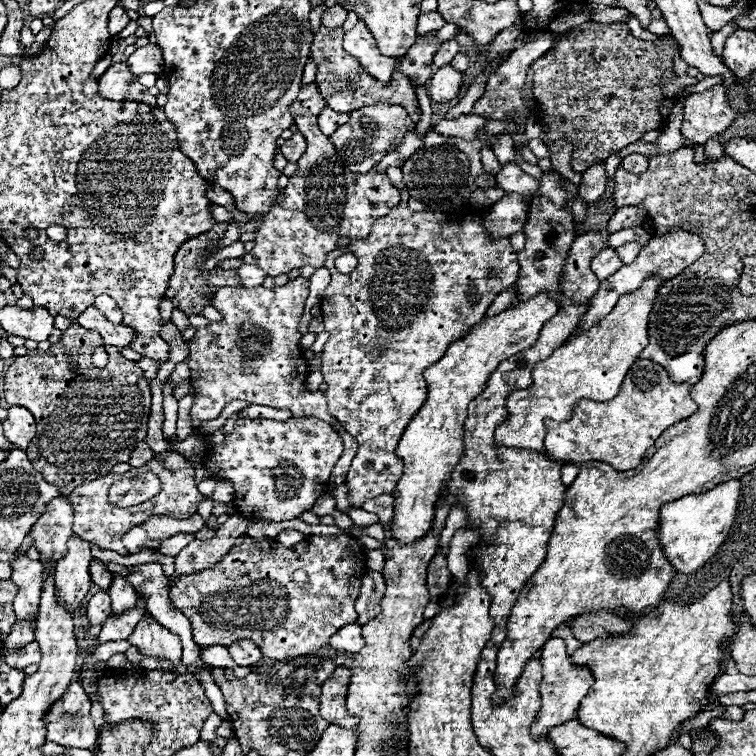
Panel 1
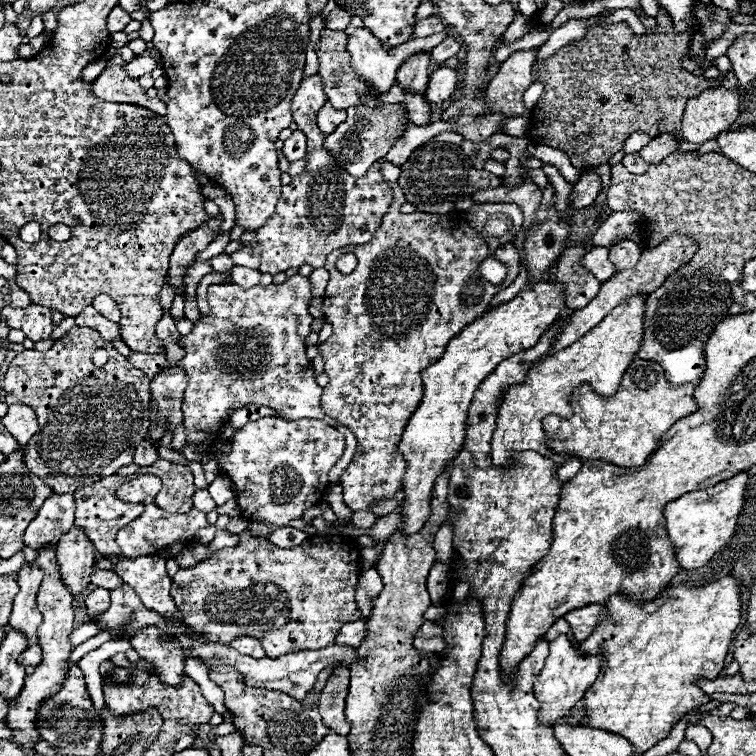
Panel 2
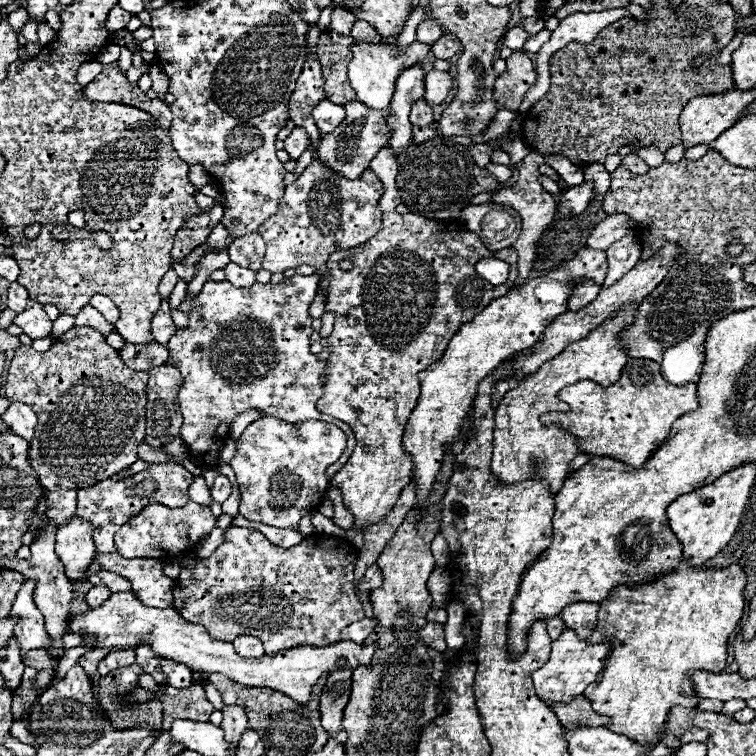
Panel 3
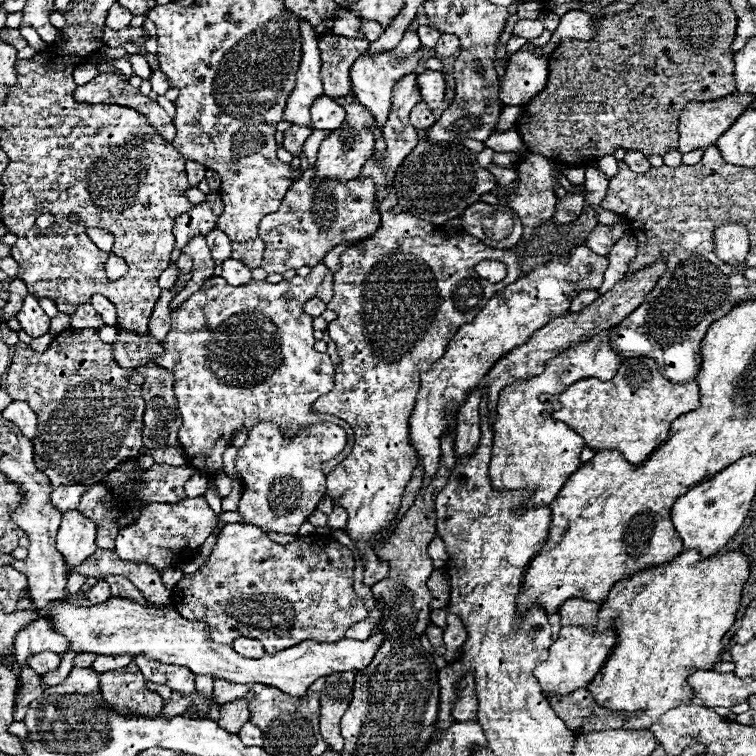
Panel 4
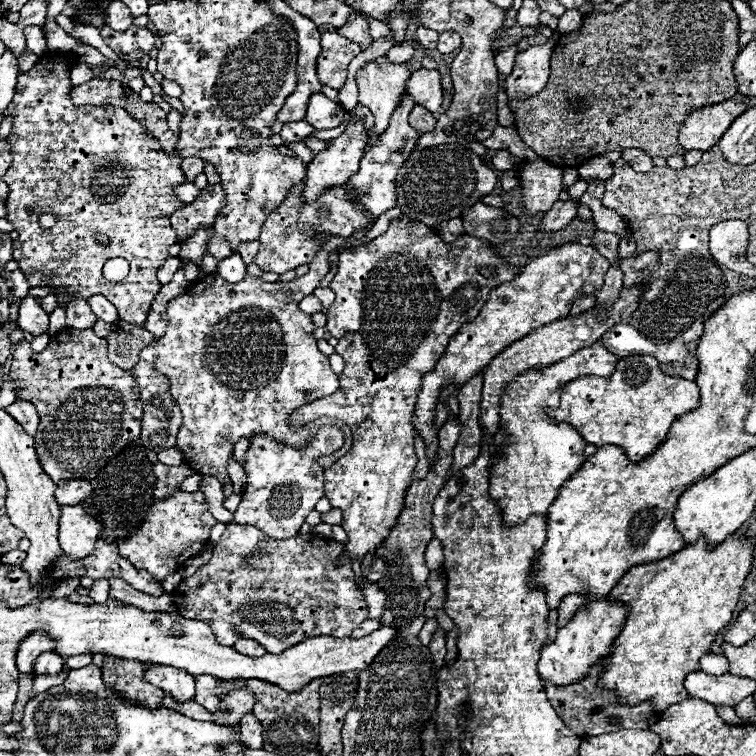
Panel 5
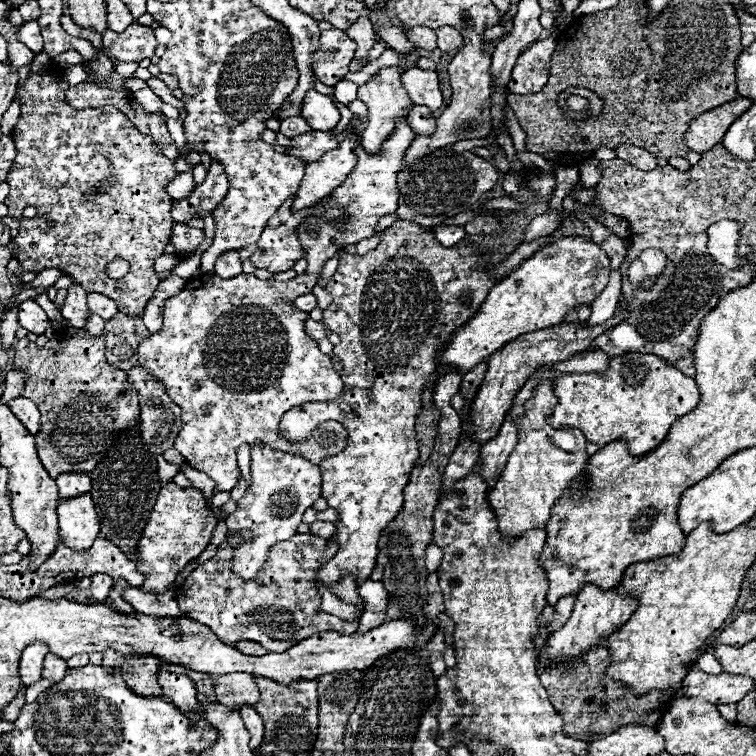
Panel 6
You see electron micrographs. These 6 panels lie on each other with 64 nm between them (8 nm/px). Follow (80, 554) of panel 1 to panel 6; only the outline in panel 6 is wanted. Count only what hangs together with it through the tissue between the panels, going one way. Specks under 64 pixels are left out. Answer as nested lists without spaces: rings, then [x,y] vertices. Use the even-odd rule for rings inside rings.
[[[76,496],[74,500],[60,500],[58,520],[60,520],[62,542],[76,552],[90,548],[100,532],[100,522],[98,522],[90,496]]]

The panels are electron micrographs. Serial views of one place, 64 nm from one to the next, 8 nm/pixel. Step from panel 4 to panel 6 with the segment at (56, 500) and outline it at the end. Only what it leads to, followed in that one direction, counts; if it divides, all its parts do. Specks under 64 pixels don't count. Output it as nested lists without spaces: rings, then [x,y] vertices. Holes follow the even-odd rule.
[[[62,474],[56,478],[56,484],[60,488],[60,500],[76,498],[92,490],[90,478],[86,474]]]

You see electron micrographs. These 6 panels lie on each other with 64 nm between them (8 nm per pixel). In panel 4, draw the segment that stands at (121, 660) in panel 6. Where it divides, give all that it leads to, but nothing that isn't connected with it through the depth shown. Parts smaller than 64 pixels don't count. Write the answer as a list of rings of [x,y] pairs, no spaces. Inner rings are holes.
[[[136,664],[104,672],[100,676],[100,692],[108,706],[124,716],[158,718],[164,706],[156,692],[146,690],[144,676]]]

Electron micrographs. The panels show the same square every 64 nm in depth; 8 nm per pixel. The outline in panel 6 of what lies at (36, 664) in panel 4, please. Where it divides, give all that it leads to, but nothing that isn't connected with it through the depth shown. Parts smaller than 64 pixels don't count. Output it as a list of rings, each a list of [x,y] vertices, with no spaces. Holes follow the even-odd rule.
[[[48,652],[48,656],[44,656],[42,676],[50,678],[52,682],[60,682],[66,676],[66,662],[60,656],[54,656],[52,652]]]

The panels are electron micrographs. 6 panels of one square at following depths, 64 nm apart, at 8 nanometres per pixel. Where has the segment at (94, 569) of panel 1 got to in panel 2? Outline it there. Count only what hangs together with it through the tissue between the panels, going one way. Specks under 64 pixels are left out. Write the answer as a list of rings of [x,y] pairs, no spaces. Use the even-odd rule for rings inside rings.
[[[94,570],[92,572],[92,584],[98,586],[98,588],[118,588],[122,586],[122,580],[114,574],[114,572],[108,572],[108,570]]]

